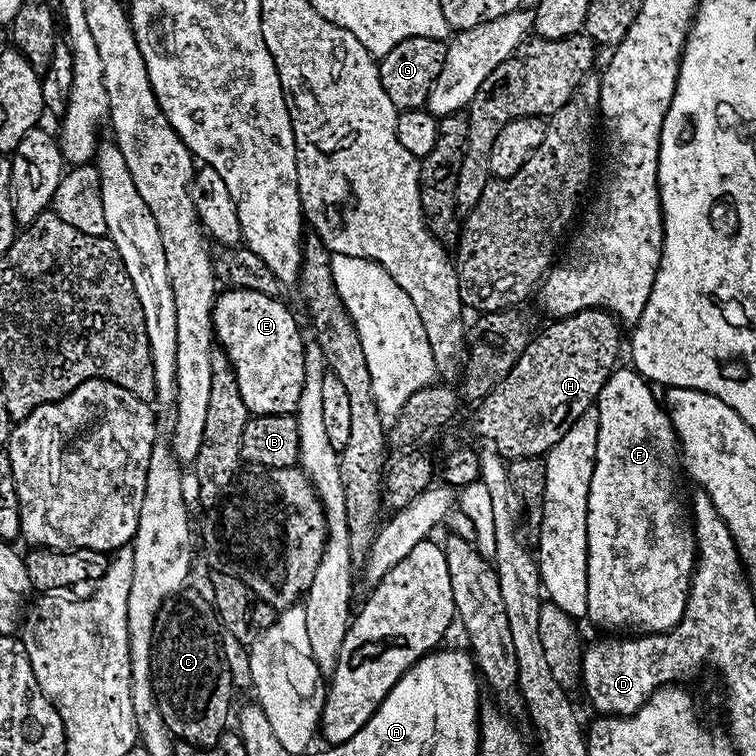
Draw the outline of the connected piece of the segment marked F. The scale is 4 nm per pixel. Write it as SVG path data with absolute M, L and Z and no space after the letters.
M628 366L617 367L616 371L612 373L612 377L606 382L606 386L602 386L600 391L600 398L598 401L598 411L600 413L600 437L598 438L598 446L596 447L596 465L594 466L594 474L590 478L590 494L588 495L588 615L589 621L593 620L600 628L636 628L632 630L639 630L644 634L651 634L654 632L669 632L669 630L676 625L682 618L682 614L686 610L686 602L688 601L688 589L692 587L692 569L696 567L696 550L694 547L694 536L690 531L690 520L680 508L672 509L675 506L676 500L676 464L678 468L678 441L676 439L676 431L672 428L672 422L668 418L667 411L662 407L658 396L655 396L653 385L645 380L639 372L633 370Z

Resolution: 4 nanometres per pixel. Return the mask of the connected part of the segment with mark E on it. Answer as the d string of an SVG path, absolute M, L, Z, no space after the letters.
M231 286L225 289L217 295L216 304L212 307L212 331L215 343L224 349L234 366L242 402L246 402L249 413L257 416L295 413L304 381L305 337L300 336L300 328L291 310L283 304L283 299L265 292Z

